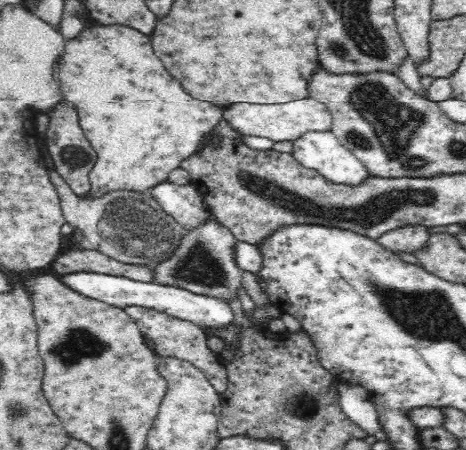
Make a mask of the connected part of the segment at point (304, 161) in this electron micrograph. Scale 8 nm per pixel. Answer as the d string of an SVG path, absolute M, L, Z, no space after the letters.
M312 131L304 133L293 142L293 149L291 155L307 169L317 171L322 177L328 181L341 185L361 185L366 182L371 174L367 173L365 166L351 153L349 149L343 147L339 143L334 133L330 131Z

